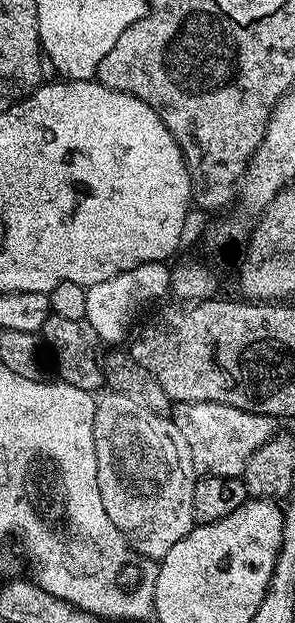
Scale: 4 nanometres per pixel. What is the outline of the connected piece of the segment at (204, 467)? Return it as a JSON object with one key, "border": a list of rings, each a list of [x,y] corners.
{"border":[[[190,402],[176,404],[170,418],[182,430],[182,438],[190,446],[192,461],[200,476],[243,477],[250,454],[277,435],[277,421],[270,416],[259,416],[218,402]]]}

